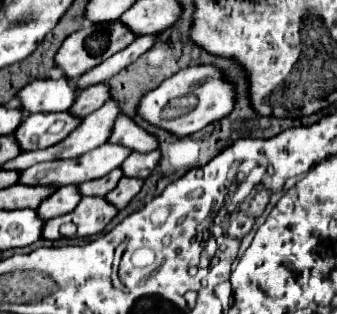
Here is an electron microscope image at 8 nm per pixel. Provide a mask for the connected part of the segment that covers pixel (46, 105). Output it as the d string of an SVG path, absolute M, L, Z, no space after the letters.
M64 76L60 80L34 80L18 92L26 112L62 112L76 100L78 88Z

